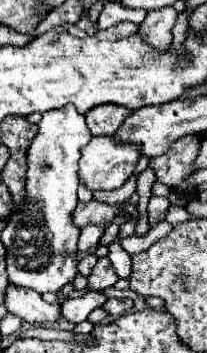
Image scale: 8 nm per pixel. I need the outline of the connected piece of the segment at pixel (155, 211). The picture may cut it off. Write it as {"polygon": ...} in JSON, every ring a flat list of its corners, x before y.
{"polygon":[[153,195,151,199,149,199,149,207,147,207,147,211,149,211,149,225,153,225,153,223,157,223,157,221,163,221,165,219,165,211,169,209,169,199,167,197,157,197,157,195]]}

